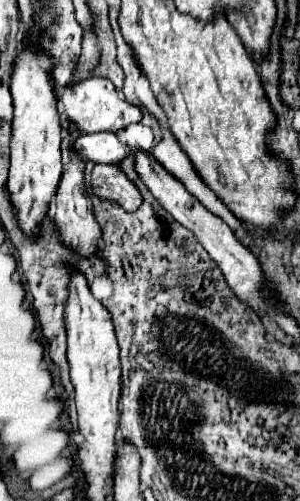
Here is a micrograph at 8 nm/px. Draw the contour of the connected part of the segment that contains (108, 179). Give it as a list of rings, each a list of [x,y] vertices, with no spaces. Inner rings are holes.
[[[94,165],[92,169],[92,195],[118,203],[126,211],[136,211],[142,203],[142,195],[136,185],[116,165]]]

